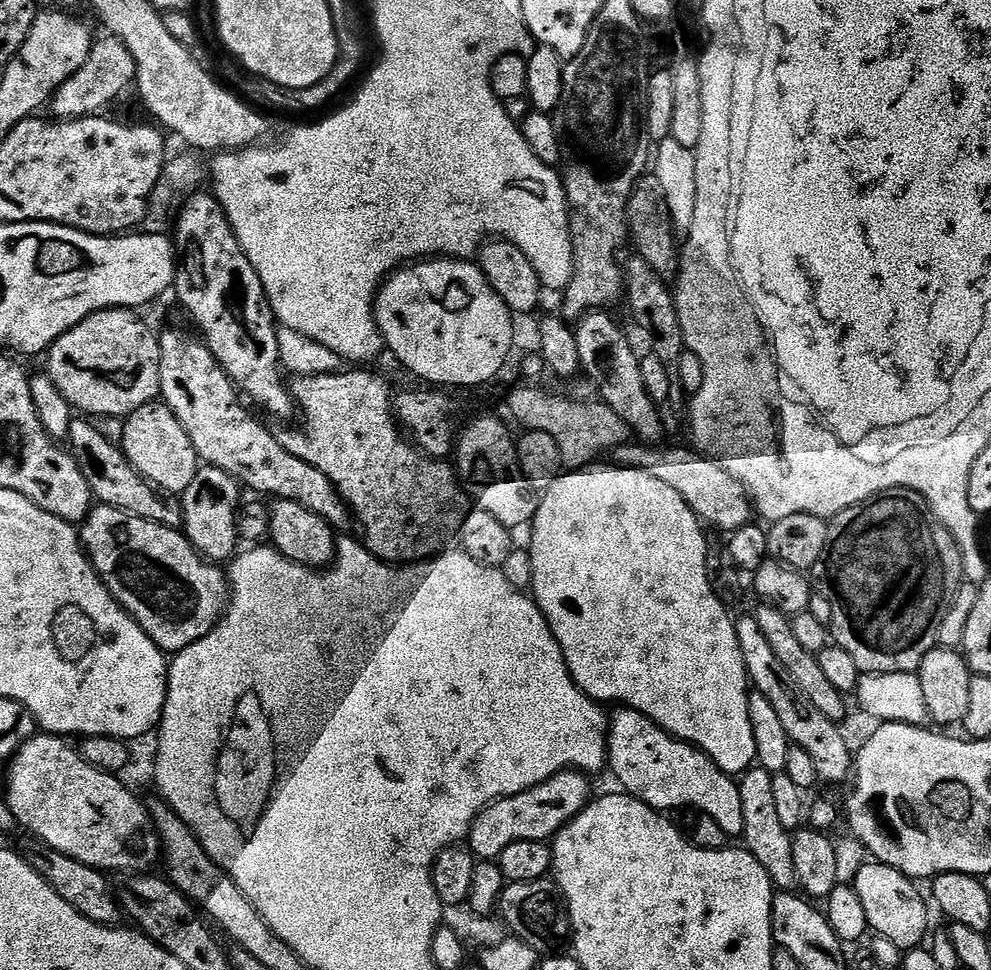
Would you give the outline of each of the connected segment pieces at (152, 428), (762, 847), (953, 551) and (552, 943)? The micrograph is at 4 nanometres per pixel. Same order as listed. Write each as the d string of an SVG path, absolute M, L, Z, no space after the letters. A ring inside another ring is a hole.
M163 402L144 404L137 412L124 420L125 440L123 442L124 457L137 468L149 484L164 494L182 494L190 482L194 482L194 474L198 467L198 457L190 442L190 434L182 430L182 422L174 418L174 414Z
M753 766L739 777L740 797L742 798L742 837L743 847L757 862L768 871L773 885L780 890L796 888L794 874L794 850L792 849L792 833L782 826L778 819L774 803L773 773L765 768Z
M907 490L901 491L899 494L884 494L879 498L864 500L831 517L828 526L828 545L826 550L822 550L822 558L814 569L815 587L818 589L819 595L820 592L824 595L824 600L828 603L829 610L832 611L831 639L834 641L835 647L846 650L846 654L850 654L850 658L854 658L854 662L864 674L869 672L919 673L922 658L926 658L926 654L931 648L937 647L936 631L940 625L940 617L950 598L955 596L957 590L960 589L964 579L964 560L960 557L960 547L956 545L956 539L947 532L943 524L933 519L920 497Z
M547 879L508 884L500 893L498 916L503 927L513 937L520 939L539 954L556 954L569 947L572 923L568 917L568 906L560 889Z

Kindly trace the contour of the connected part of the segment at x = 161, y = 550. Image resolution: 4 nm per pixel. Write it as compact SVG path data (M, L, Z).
M107 506L89 511L82 527L82 547L97 576L161 652L178 653L214 630L228 606L230 580L223 567L201 557L183 531Z

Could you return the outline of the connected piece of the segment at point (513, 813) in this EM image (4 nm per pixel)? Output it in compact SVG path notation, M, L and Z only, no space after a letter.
M579 770L559 772L530 790L514 792L494 801L481 812L468 831L466 840L471 852L481 861L496 862L510 842L551 841L565 824L569 824L590 803L593 793L588 780L589 777Z

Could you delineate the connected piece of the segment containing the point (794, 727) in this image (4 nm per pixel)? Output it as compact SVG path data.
M748 614L741 620L737 619L735 625L738 646L742 650L742 658L748 671L751 687L755 691L766 694L766 699L774 705L778 719L781 720L782 727L785 728L793 745L805 748L809 752L818 780L824 784L825 782L840 784L847 776L849 779L854 768L854 752L853 749L848 749L848 744L840 733L841 725L837 721L826 718L824 714L818 714L818 710L814 710L809 700L797 692L796 683L790 678L786 666L782 666L782 662L778 662L778 657L774 655L774 650L770 650L766 637L758 627L755 615Z

